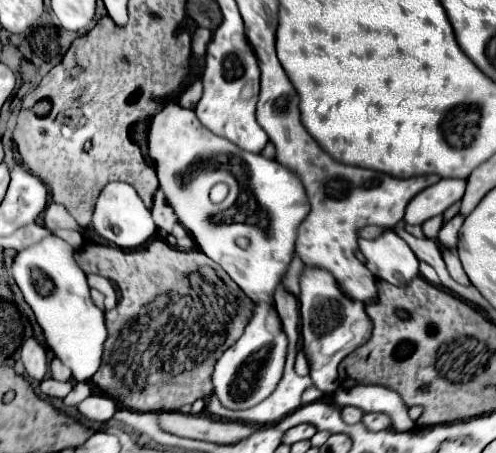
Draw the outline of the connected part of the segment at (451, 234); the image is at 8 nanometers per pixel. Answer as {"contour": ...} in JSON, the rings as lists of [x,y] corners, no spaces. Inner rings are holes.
{"contour":[[[454,217],[454,219],[450,219],[448,223],[444,223],[444,227],[440,229],[440,233],[438,233],[438,243],[440,243],[440,247],[444,247],[444,249],[454,249],[456,247],[456,243],[458,243],[458,231],[460,231],[460,227],[462,227],[462,221],[464,221],[464,217]]]}

